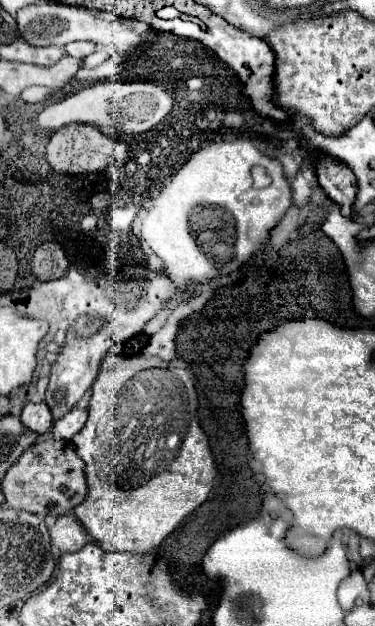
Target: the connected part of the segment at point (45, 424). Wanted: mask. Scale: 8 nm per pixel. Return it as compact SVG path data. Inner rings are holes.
M28 403L20 415L22 423L38 433L38 435L48 435L52 429L52 413L46 403Z

